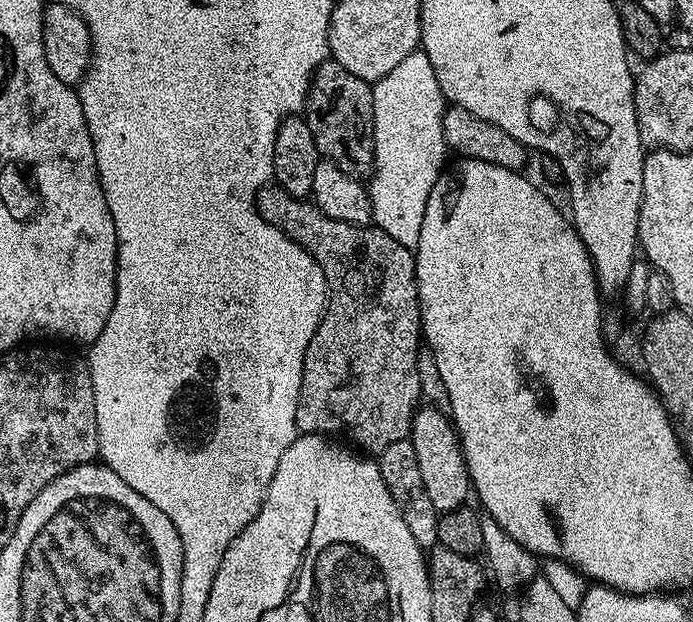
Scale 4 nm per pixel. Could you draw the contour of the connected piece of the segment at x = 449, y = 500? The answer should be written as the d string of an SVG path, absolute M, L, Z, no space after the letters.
M417 407L412 417L410 439L414 453L417 454L418 467L425 482L426 493L440 514L454 511L465 503L470 496L470 481L460 439L451 419L436 408Z

